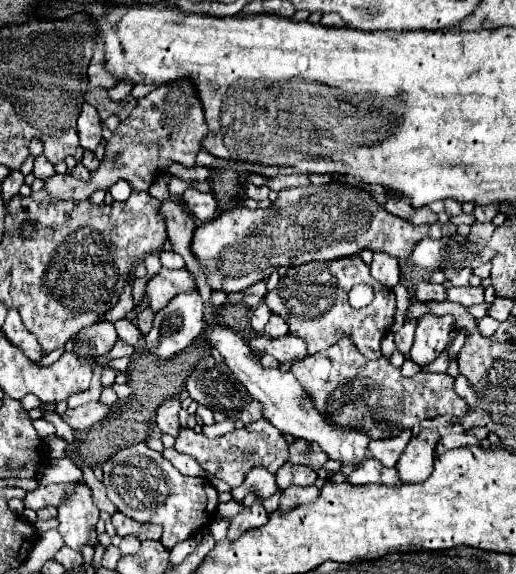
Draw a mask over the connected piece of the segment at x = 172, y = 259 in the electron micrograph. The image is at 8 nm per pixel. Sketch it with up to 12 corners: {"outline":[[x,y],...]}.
{"outline":[[161,252],[161,264],[168,269],[182,269],[183,258],[175,252]]}

